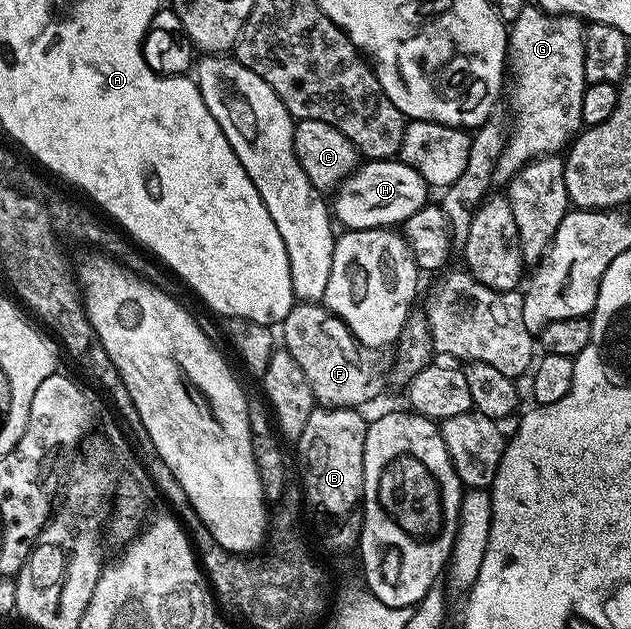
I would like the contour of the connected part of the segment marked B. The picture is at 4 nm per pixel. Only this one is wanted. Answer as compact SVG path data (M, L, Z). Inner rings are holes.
M314 406L300 439L295 443L305 462L303 490L308 502L337 519L356 516L365 498L363 445L367 441L369 423L361 414L360 410L351 407Z

